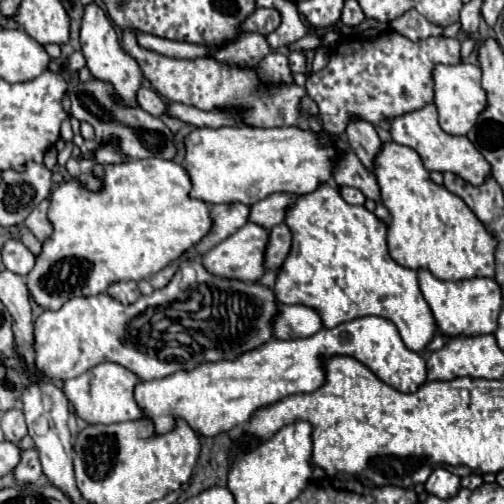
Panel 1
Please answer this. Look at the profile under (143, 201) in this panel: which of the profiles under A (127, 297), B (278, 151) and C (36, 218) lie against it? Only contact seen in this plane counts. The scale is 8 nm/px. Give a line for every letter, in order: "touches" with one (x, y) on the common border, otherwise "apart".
A: touches (120, 280)
B: touches (191, 187)
C: touches (49, 222)

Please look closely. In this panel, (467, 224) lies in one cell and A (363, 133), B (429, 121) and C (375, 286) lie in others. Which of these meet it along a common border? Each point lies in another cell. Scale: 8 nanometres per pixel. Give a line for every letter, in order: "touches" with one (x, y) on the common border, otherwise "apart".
A: touches (375, 158)
B: touches (415, 152)
C: touches (391, 255)

